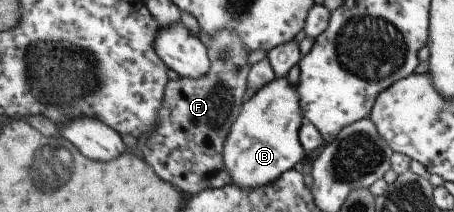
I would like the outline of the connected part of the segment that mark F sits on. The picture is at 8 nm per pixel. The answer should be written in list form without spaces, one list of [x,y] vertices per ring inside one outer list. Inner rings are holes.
[[[228,28],[217,31],[206,45],[208,71],[197,78],[168,80],[155,115],[153,130],[140,134],[136,146],[143,160],[154,173],[178,187],[186,196],[205,189],[221,188],[231,183],[222,159],[224,140],[241,108],[246,93],[248,54],[235,31]]]

